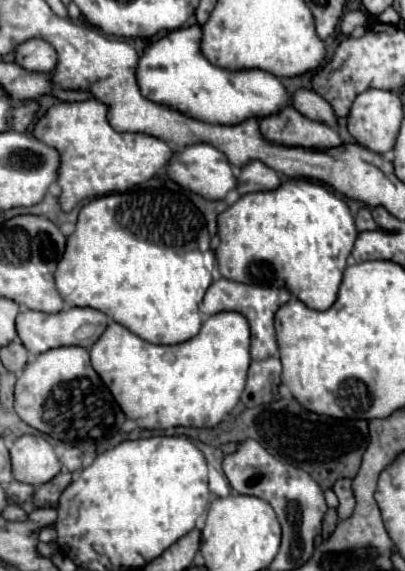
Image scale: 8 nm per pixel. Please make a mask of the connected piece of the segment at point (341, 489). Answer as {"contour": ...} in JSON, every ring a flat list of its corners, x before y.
{"contour":[[342,478,342,480,338,480,336,484,334,484,334,494,338,496,338,518,340,520,346,520,350,514,352,514,352,510,354,510,354,504,356,504,356,500,354,500,354,494,352,494,352,480,350,478]]}

